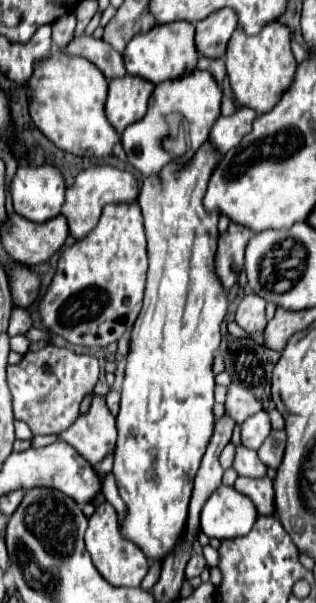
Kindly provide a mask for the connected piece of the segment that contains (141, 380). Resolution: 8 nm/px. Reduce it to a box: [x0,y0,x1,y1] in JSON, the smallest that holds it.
[113,143,227,561]

